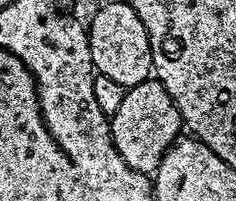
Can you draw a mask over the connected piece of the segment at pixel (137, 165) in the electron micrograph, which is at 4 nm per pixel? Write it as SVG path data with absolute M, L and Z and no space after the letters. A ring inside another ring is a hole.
M154 79L146 84L138 84L125 94L125 102L121 102L117 114L110 117L111 137L113 146L121 158L133 170L153 174L159 169L163 155L171 149L174 141L180 139L183 119L178 110L172 105L169 90Z

